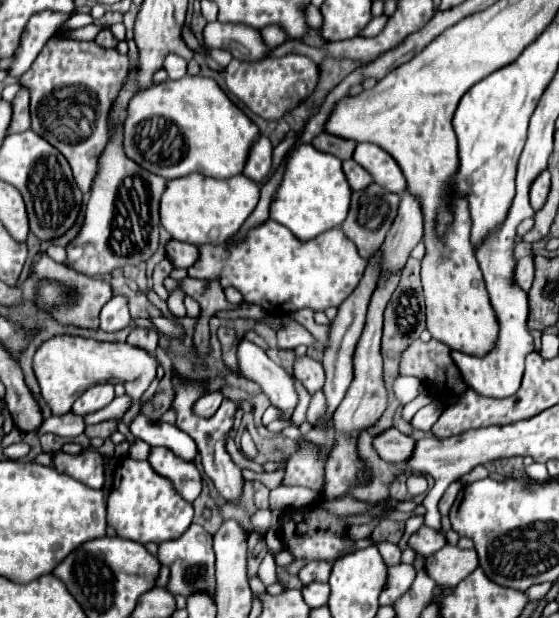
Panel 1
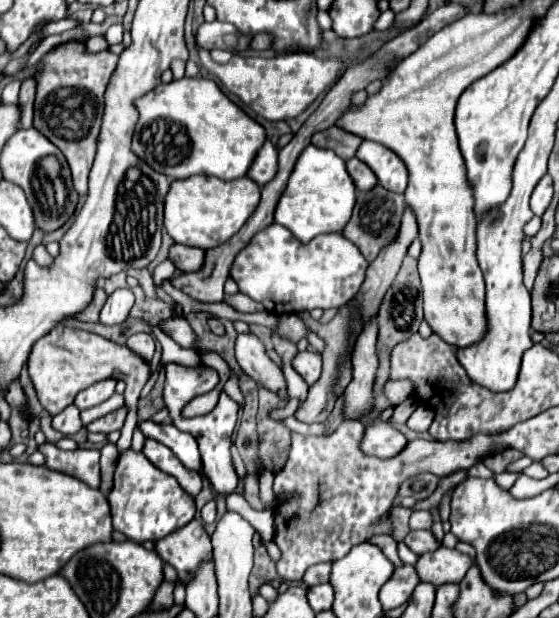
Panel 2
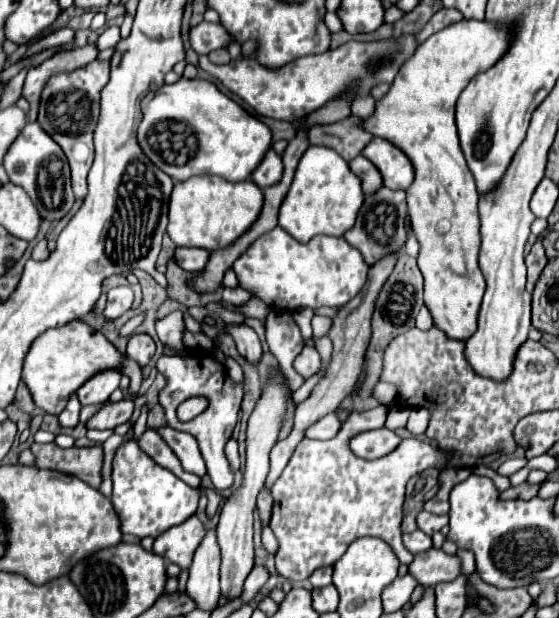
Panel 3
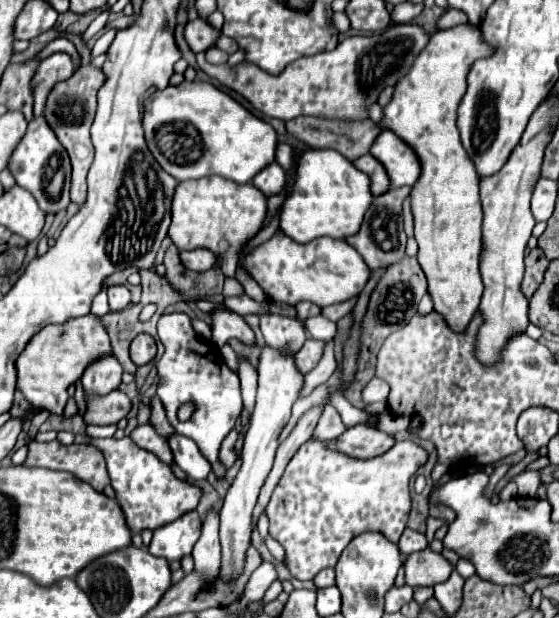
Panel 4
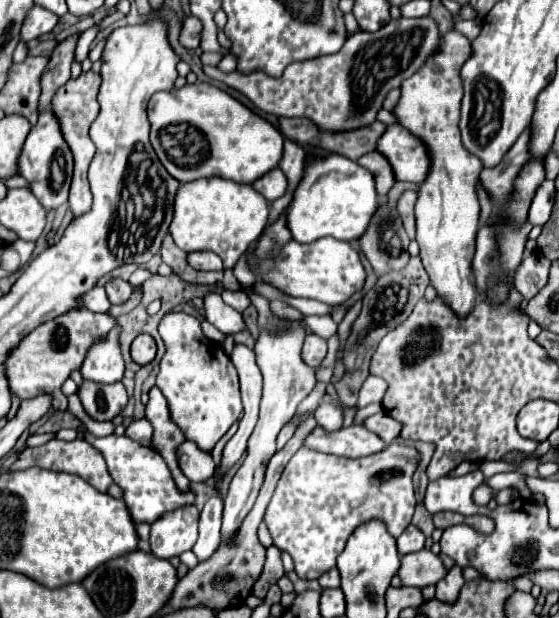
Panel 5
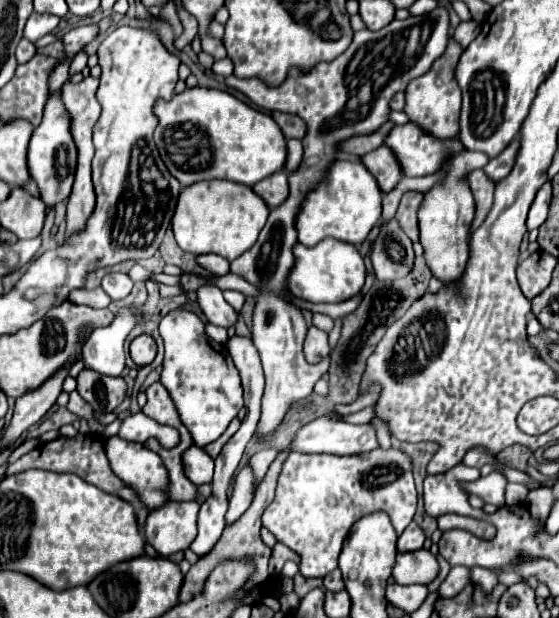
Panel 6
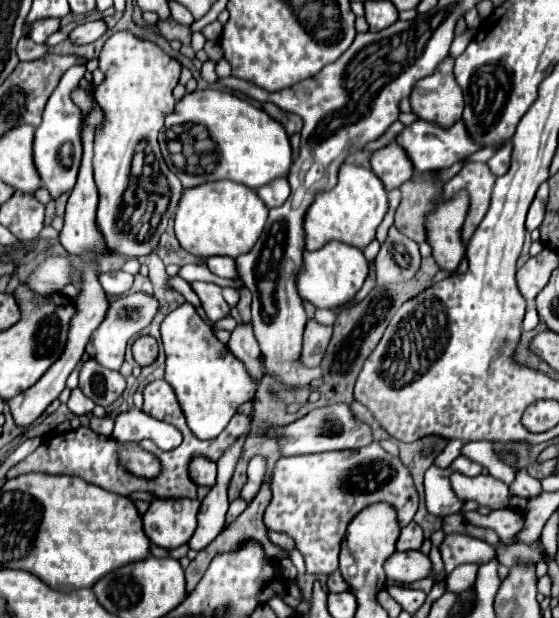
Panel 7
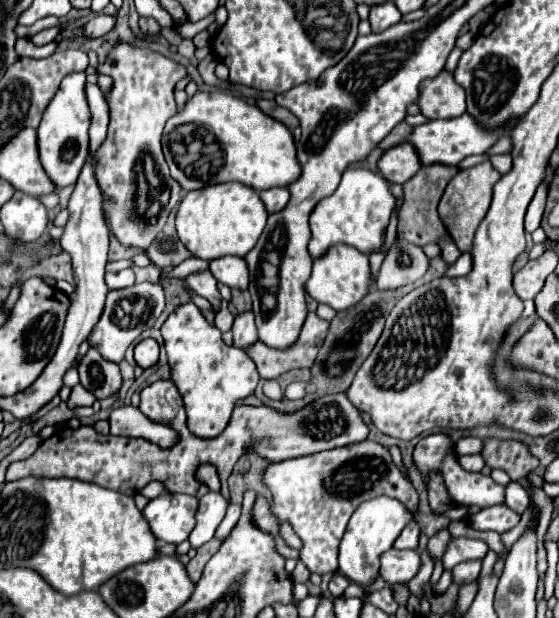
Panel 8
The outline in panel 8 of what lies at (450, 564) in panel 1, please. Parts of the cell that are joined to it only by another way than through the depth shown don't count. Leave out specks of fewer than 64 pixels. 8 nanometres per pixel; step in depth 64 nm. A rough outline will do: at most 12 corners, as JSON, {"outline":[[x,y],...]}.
{"outline":[[388,550],[380,576],[388,584],[408,584],[420,570],[416,550]]}

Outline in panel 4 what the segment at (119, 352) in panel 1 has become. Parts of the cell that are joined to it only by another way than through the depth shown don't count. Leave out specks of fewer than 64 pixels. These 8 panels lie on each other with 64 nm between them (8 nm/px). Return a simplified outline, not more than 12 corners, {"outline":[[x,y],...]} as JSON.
{"outline":[[98,316],[50,324],[18,358],[18,390],[62,414],[68,386],[110,354]]}

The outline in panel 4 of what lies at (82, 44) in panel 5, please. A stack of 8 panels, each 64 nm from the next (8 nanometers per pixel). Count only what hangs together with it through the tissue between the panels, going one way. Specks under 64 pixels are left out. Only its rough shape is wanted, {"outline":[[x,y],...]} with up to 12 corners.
{"outline":[[108,12],[92,20],[88,30],[82,34],[82,40],[88,42],[96,32],[106,26]]}

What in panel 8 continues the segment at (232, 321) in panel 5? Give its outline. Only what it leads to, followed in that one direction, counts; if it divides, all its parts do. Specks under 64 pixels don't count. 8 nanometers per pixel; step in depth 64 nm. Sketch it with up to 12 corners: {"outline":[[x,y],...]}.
{"outline":[[206,270],[186,278],[186,284],[212,304],[216,314],[222,308],[218,282]]}

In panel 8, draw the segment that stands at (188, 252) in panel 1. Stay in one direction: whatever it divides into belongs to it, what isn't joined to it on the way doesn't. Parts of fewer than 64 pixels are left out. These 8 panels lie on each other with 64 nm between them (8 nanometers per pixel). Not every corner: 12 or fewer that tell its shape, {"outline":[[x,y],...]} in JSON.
{"outline":[[238,256],[212,260],[210,272],[230,288],[248,288],[248,266]]}

